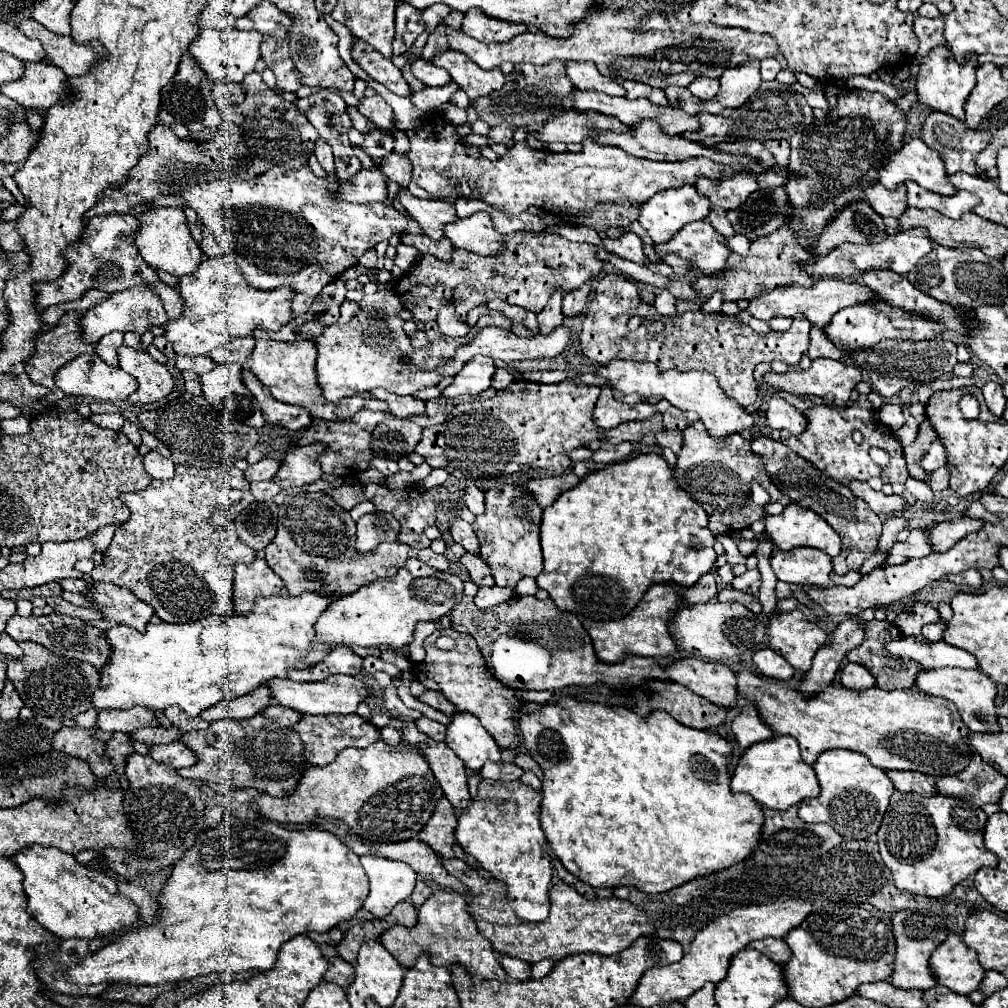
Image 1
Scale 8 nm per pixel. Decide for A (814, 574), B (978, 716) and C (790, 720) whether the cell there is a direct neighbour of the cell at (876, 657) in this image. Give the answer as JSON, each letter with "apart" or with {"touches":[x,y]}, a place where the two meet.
{"A":"apart","B":{"touches":[917,675]},"C":{"touches":[893,689]}}

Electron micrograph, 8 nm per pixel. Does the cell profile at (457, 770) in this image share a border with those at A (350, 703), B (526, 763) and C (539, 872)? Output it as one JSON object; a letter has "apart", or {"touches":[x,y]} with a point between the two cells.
{"A":"apart","B":"apart","C":{"touches":[466,806]}}

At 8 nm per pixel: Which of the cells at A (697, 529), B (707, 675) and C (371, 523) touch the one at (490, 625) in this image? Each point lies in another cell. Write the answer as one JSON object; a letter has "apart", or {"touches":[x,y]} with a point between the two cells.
{"A":{"touches":[558,607]},"B":{"touches":[665,674]},"C":"apart"}

